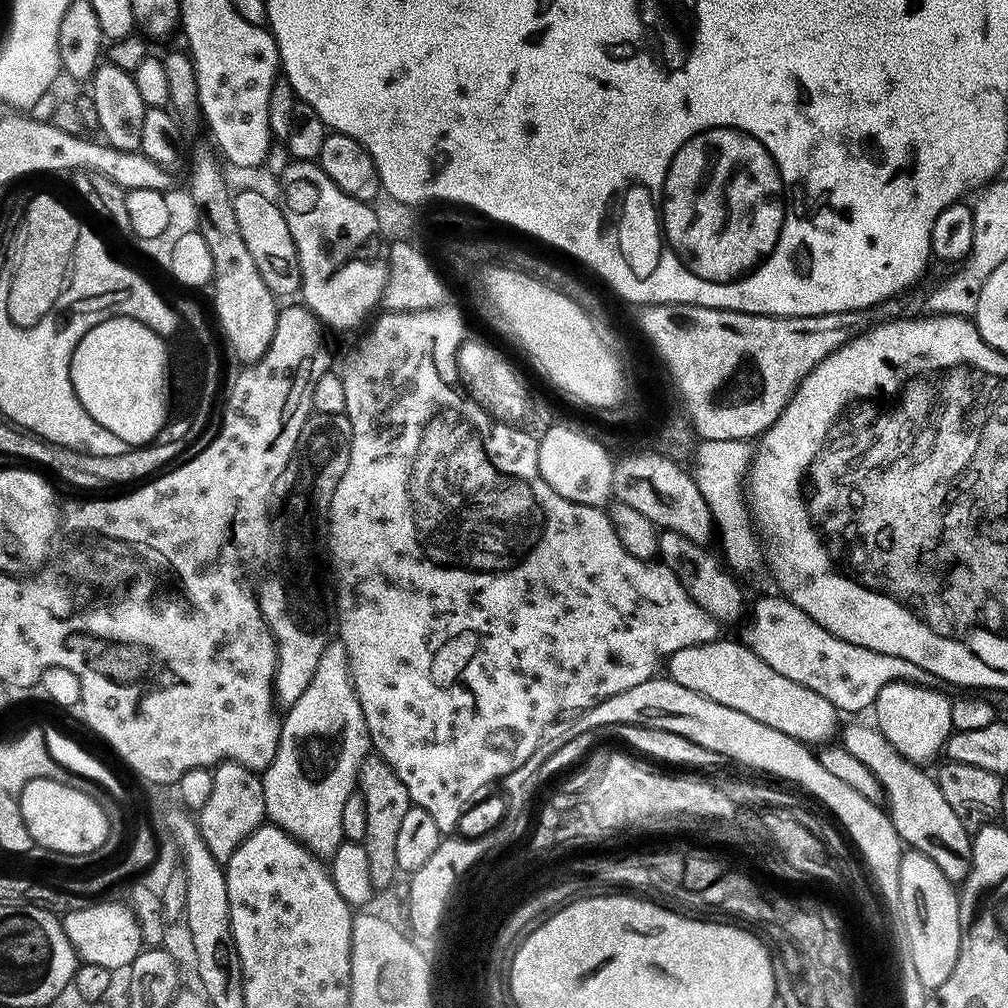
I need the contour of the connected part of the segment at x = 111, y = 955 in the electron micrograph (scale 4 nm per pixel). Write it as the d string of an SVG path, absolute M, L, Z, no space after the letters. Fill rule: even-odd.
M90 902L85 908L63 913L62 923L66 930L66 938L70 938L70 946L74 946L77 957L86 964L93 963L111 970L127 969L144 944L136 916L131 907L124 902L121 904Z

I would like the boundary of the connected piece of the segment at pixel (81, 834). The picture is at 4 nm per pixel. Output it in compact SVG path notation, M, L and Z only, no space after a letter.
M30 780L20 795L24 831L36 844L60 852L61 857L88 856L110 840L102 806L60 780Z

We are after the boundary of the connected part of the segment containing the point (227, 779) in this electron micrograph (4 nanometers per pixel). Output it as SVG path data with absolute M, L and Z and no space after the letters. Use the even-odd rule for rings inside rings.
M233 760L220 761L212 769L212 778L214 786L210 789L210 798L206 806L198 810L200 838L212 856L227 858L253 830L265 823L264 782L253 769Z

